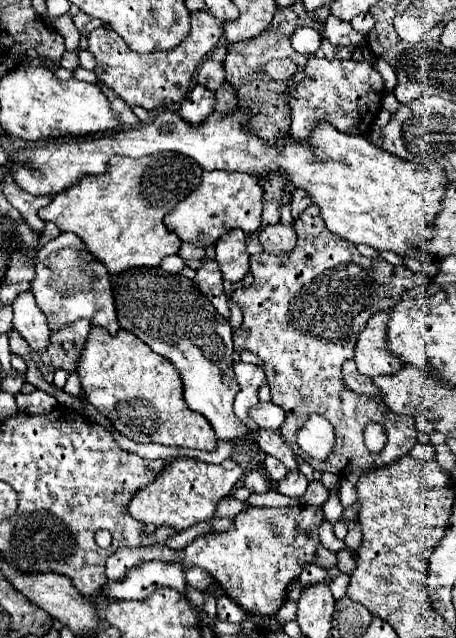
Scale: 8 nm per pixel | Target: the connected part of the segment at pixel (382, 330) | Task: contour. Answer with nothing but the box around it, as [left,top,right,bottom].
[353,308,403,378]

